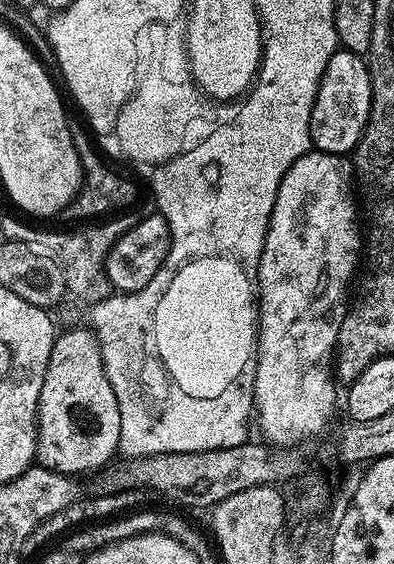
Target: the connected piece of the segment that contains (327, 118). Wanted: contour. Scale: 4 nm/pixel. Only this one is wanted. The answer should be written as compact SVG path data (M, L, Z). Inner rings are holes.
M338 50L331 62L327 62L327 70L323 70L323 78L315 94L315 106L311 110L309 123L312 147L336 156L352 153L365 133L372 97L368 63L358 53Z

